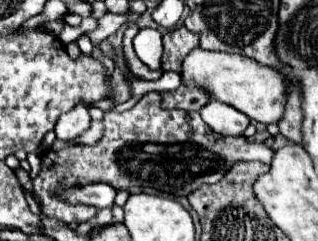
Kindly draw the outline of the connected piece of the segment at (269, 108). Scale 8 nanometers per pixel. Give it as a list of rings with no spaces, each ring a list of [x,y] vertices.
[[[194,49],[186,55],[182,65],[182,79],[186,85],[202,87],[210,93],[212,99],[218,99],[234,109],[246,113],[250,119],[270,125],[278,123],[286,105],[286,77],[278,73],[278,69],[268,65],[258,65],[258,61],[244,55],[230,53],[214,53],[204,49]]]

